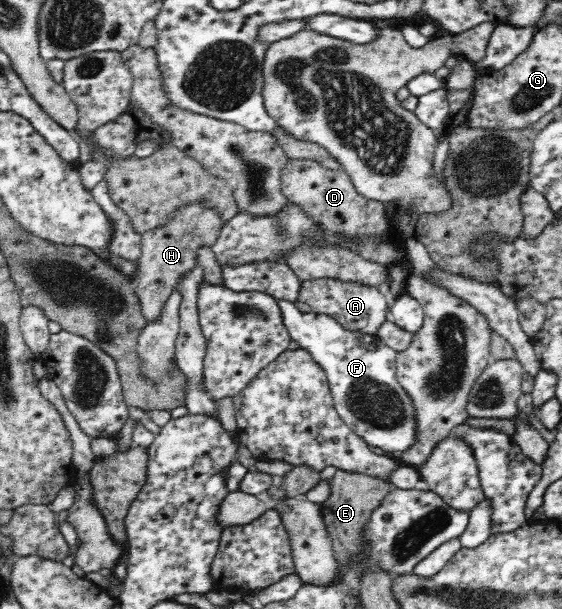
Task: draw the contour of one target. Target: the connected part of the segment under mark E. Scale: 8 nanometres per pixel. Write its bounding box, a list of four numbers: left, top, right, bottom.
[321,469,393,564]

